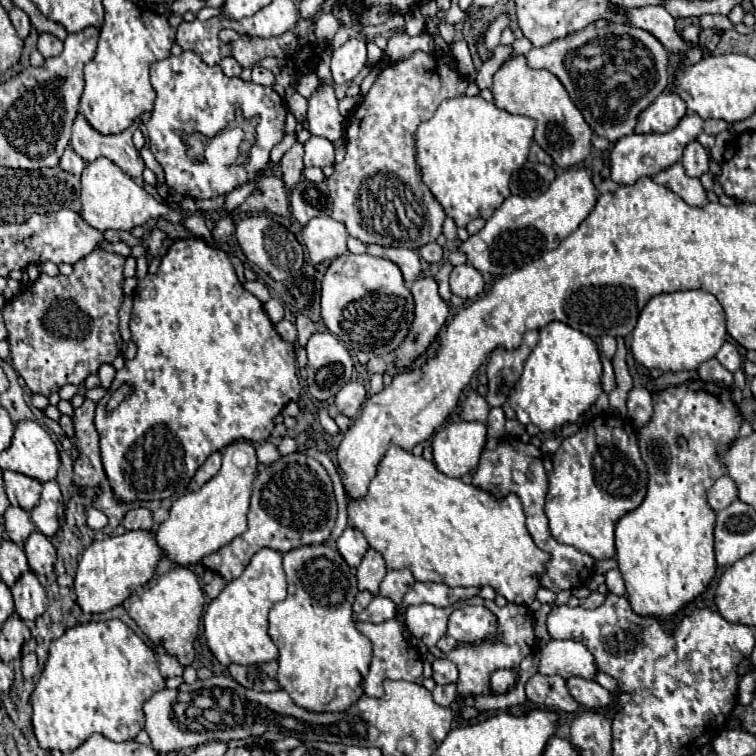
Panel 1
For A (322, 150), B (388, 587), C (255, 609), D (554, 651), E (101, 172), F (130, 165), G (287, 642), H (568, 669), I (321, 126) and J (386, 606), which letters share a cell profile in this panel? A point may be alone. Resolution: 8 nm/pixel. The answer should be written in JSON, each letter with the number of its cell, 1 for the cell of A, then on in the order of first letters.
{"A":1,"B":2,"C":3,"D":4,"E":5,"F":6,"G":7,"H":4,"I":8,"J":9}

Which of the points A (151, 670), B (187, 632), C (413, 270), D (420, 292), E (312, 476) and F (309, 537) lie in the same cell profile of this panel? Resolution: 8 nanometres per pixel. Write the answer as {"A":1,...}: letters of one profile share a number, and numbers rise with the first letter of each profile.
{"A":1,"B":2,"C":3,"D":4,"E":5,"F":5}

